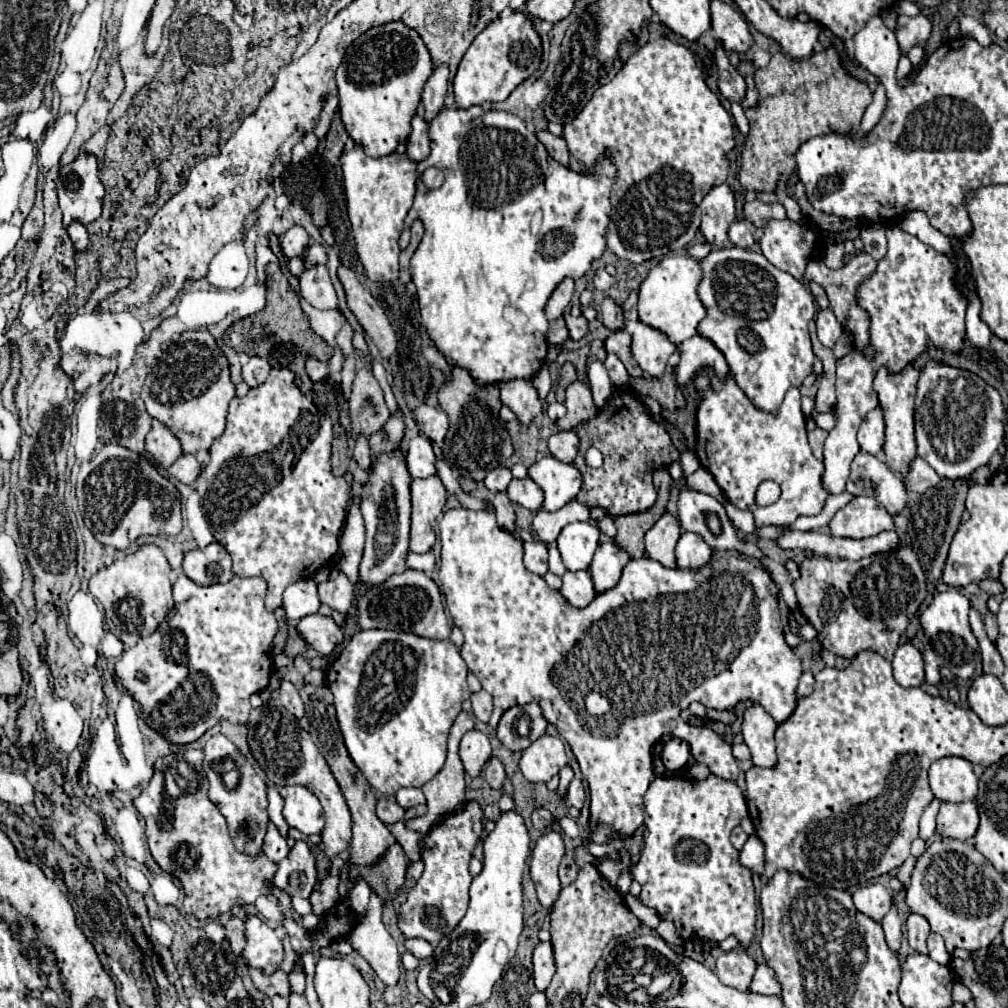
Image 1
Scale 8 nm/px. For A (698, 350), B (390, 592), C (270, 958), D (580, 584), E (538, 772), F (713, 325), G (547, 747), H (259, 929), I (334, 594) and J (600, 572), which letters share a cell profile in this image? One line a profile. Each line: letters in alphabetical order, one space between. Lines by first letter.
A
B
C H
D
E G
F
I
J

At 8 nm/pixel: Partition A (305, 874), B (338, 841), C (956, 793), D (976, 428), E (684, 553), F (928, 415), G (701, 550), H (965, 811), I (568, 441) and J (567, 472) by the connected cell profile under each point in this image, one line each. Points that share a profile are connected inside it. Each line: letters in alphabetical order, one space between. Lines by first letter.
A
B
C
D F
E G
H
I
J

